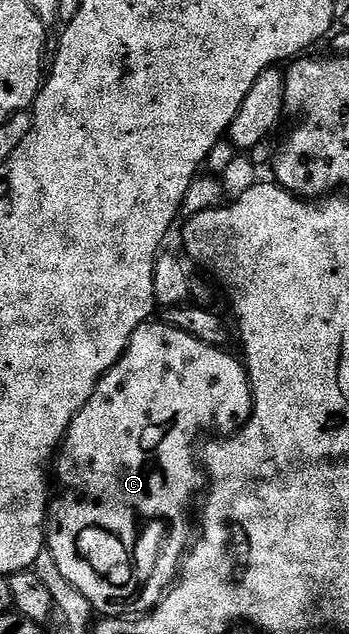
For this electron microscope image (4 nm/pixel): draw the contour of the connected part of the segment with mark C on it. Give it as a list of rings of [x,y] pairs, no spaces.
[[[149,320],[133,332],[121,360],[106,376],[99,381],[93,396],[77,412],[67,430],[67,437],[61,443],[57,454],[57,470],[59,466],[59,491],[54,491],[47,507],[47,524],[45,527],[45,546],[50,550],[53,560],[57,560],[57,568],[61,568],[61,576],[89,600],[92,611],[96,615],[109,618],[122,618],[124,616],[142,616],[158,606],[167,591],[175,584],[176,577],[181,569],[181,563],[189,549],[193,538],[193,526],[187,519],[187,509],[191,506],[191,497],[199,486],[201,466],[197,461],[197,446],[195,441],[202,430],[207,430],[211,425],[224,426],[224,431],[234,432],[247,423],[251,418],[253,399],[251,396],[251,382],[247,379],[247,368],[238,357],[226,354],[226,349],[220,348],[210,342],[202,342],[189,332],[181,332],[177,328],[167,325],[166,321]]]

